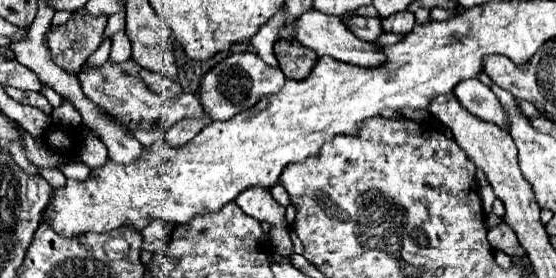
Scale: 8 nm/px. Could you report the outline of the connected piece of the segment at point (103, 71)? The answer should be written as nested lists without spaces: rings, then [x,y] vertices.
[[[129,58],[125,64],[109,64],[109,62],[105,62],[103,66],[83,64],[81,72],[77,74],[77,80],[89,100],[93,100],[97,106],[101,106],[109,116],[113,116],[117,122],[127,126],[131,132],[151,130],[151,128],[167,130],[187,116],[203,114],[203,108],[201,108],[201,102],[197,96],[185,94],[185,92],[179,94],[175,100],[159,96],[145,86],[145,82],[139,76],[139,70],[141,70],[141,66],[137,66],[133,58]]]

